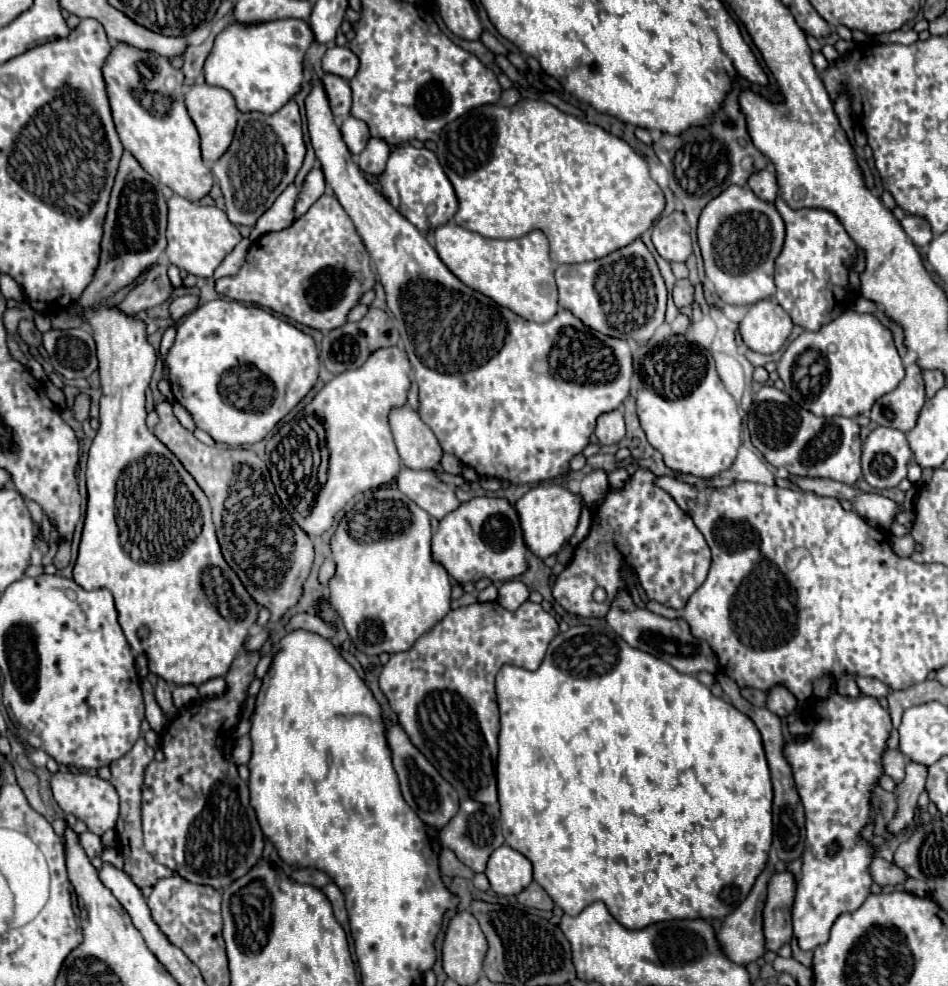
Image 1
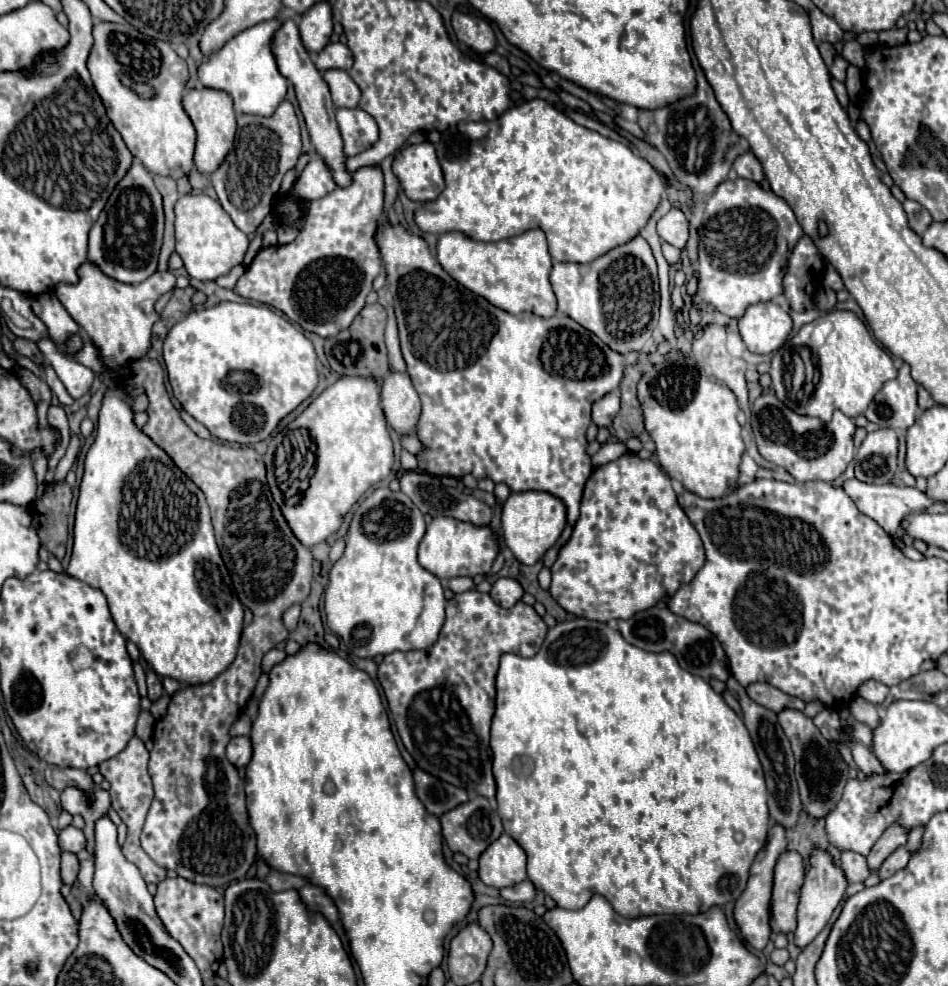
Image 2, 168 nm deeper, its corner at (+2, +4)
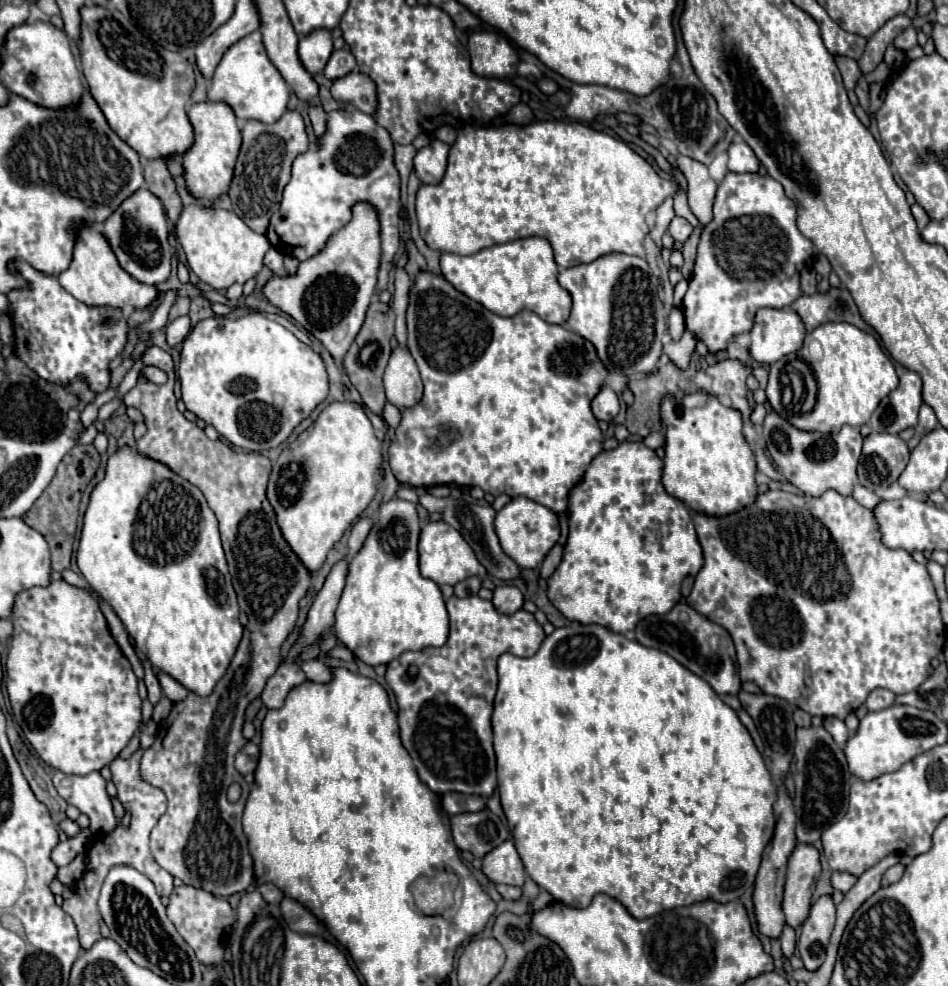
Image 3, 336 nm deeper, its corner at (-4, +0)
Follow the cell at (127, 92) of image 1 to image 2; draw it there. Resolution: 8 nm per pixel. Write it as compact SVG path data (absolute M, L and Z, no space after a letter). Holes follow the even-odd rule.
M99 22L93 28L95 44L89 54L87 68L93 86L107 108L107 116L123 136L131 154L157 176L179 180L195 168L195 128L181 104L185 84L189 80L187 62L163 40L141 34L123 24Z

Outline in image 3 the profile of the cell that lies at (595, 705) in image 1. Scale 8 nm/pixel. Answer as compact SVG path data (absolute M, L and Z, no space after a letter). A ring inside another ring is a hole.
M571 624L557 628L543 640L537 654L529 658L501 654L497 660L497 674L499 688L493 708L493 746L497 756L497 788L501 806L527 874L551 892L555 900L575 908L585 908L595 894L603 892L617 898L633 918L649 918L663 910L691 906L709 898L715 902L733 902L753 886L763 848L771 840L775 828L773 804L777 800L777 788L753 744L751 734L741 724L735 710L729 708L703 678L683 668L669 654L647 648L635 640L627 640L617 632L595 624Z

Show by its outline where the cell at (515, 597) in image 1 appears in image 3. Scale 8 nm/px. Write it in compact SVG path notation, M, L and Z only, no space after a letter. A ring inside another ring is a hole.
M499 586L493 592L493 606L501 614L513 614L523 606L523 594L515 586Z

